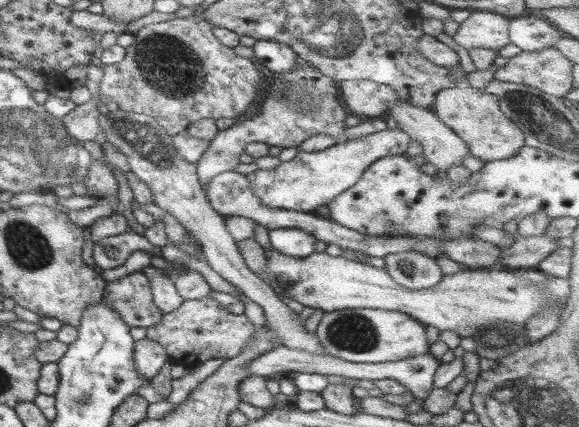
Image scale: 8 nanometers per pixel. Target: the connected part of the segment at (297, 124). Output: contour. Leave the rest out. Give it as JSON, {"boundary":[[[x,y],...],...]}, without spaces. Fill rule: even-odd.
{"boundary":[[[295,65],[289,72],[275,74],[266,71],[264,76],[261,93],[264,91],[266,96],[259,114],[243,122],[237,120],[224,131],[218,131],[209,142],[205,154],[196,163],[198,182],[204,191],[206,183],[218,173],[235,169],[239,157],[243,155],[243,149],[249,143],[265,143],[268,147],[298,149],[305,140],[317,134],[330,136],[335,140],[335,144],[349,141],[344,136],[343,123],[347,112],[337,102],[335,81],[321,75],[309,65],[305,68]]]}

